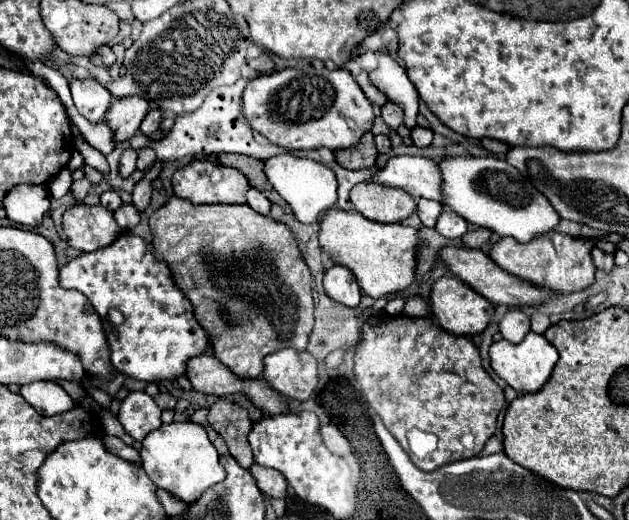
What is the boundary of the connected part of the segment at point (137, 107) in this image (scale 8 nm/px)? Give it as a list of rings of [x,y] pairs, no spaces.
[[[142,97],[114,99],[106,115],[106,121],[112,125],[116,141],[132,139],[140,131],[140,123],[148,111],[150,111],[150,103]]]

